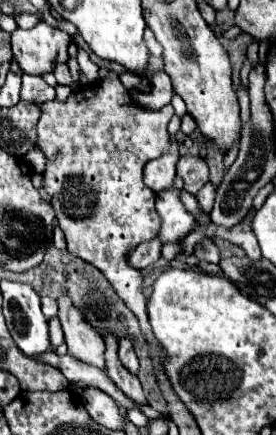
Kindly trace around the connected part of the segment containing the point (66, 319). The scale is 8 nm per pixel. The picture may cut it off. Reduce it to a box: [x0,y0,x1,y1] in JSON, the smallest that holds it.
[57,297,105,369]

